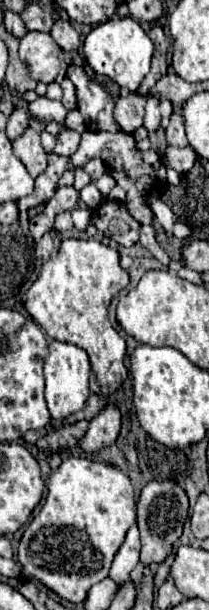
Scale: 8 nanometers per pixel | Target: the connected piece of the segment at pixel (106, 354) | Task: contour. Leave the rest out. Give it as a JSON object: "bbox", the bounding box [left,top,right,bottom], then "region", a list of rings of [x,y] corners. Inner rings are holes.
{"bbox":[25,239,129,395],"region":[[[65,239],[59,247],[57,257],[43,263],[39,279],[27,291],[25,309],[29,311],[33,321],[37,325],[41,325],[51,339],[73,343],[87,351],[87,355],[91,359],[91,369],[93,369],[89,389],[91,389],[91,393],[97,393],[97,395],[115,393],[121,387],[121,383],[127,379],[125,339],[113,329],[113,325],[109,323],[109,317],[107,317],[111,299],[127,285],[129,285],[129,273],[125,269],[121,269],[119,253],[115,249],[99,243],[97,239]]]}

